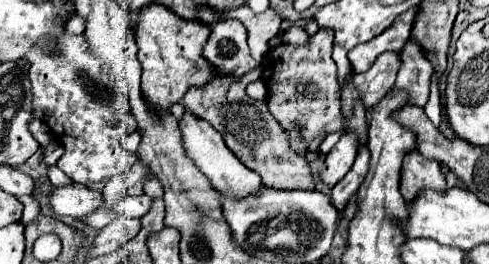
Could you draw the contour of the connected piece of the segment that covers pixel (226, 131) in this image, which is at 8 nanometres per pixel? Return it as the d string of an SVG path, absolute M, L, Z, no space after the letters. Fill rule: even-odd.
M249 75L243 79L223 79L215 77L203 87L187 91L183 97L183 107L187 113L205 119L211 123L225 139L225 145L253 171L257 171L263 179L263 185L271 189L315 189L315 181L305 157L295 155L289 147L289 137L269 113L265 99L253 101L245 95L245 83L249 83Z

